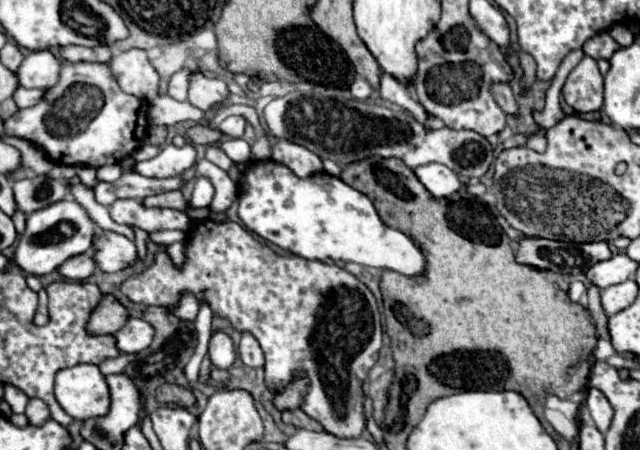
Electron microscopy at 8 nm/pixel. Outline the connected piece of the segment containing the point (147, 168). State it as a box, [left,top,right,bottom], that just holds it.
[137,145,195,177]

